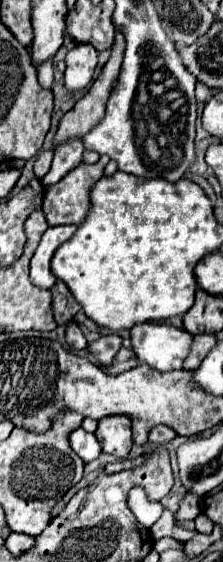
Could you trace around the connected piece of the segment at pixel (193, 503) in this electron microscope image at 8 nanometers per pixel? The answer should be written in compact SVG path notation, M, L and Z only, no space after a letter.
M188 492L186 498L180 502L180 510L178 510L178 520L194 520L198 514L202 512L202 498Z

